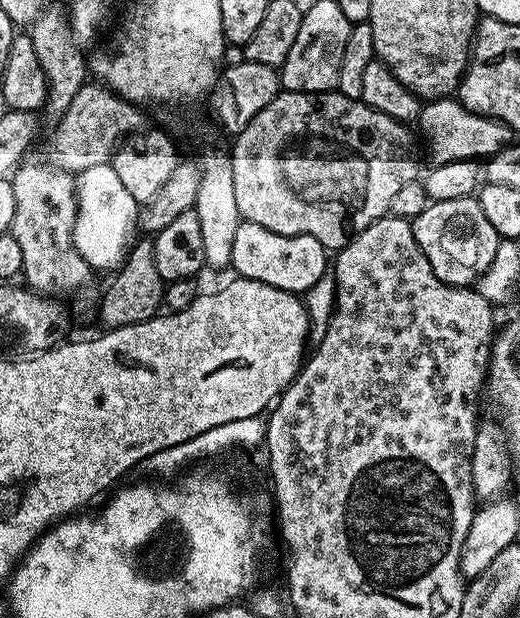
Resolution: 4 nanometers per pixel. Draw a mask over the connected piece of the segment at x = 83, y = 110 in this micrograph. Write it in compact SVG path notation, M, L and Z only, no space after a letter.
M85 82L77 97L69 101L69 109L65 109L63 116L54 124L55 132L47 143L46 158L51 166L72 173L110 163L120 140L144 126L143 115L139 111L142 110L136 104L122 99L102 82Z

